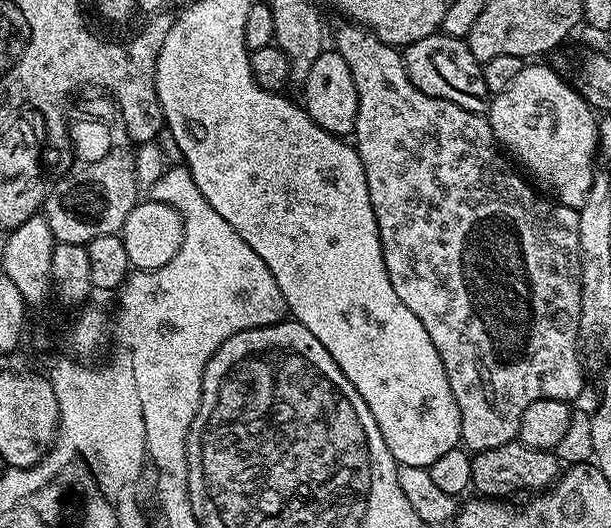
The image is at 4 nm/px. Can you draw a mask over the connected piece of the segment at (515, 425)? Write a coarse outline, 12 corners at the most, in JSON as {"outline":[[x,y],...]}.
{"outline":[[357,23],[384,267],[461,444],[582,393],[578,210]]}

